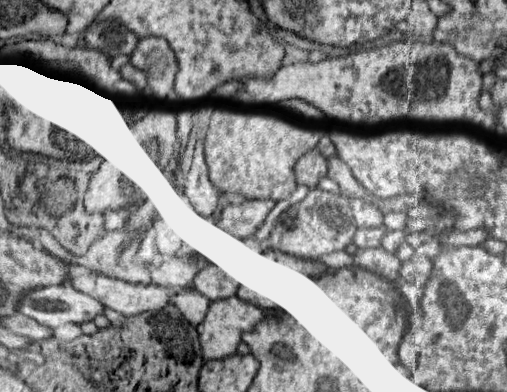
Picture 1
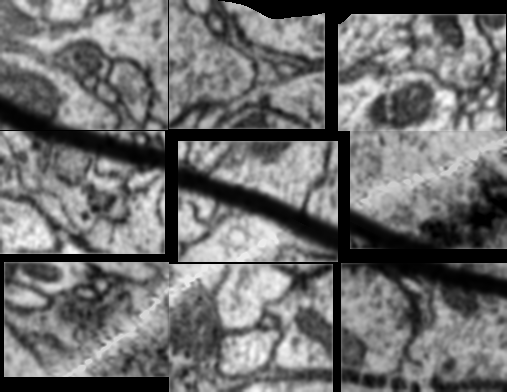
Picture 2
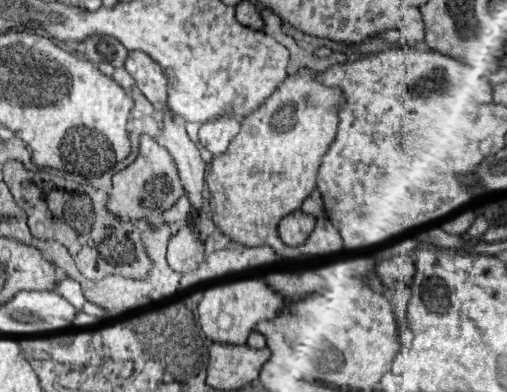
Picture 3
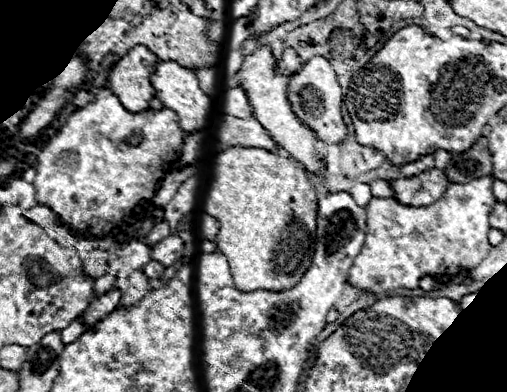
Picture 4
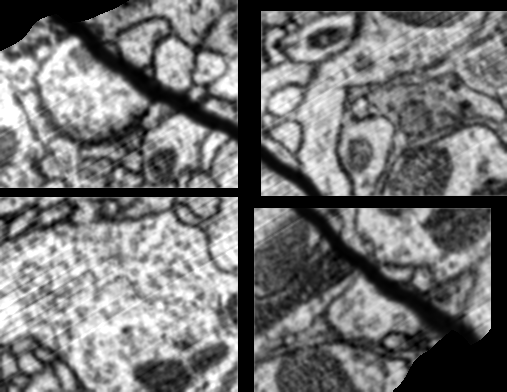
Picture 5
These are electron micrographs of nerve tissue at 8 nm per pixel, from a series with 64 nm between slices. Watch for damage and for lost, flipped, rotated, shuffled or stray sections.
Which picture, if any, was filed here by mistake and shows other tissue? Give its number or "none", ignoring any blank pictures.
none

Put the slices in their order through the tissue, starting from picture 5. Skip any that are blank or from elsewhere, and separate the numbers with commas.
5, 4, 1, 2, 3

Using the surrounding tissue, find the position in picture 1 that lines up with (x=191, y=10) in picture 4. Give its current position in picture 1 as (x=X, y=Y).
(x=137, y=367)

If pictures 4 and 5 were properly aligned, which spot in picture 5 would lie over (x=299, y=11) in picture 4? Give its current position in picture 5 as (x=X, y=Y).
(x=383, y=74)

